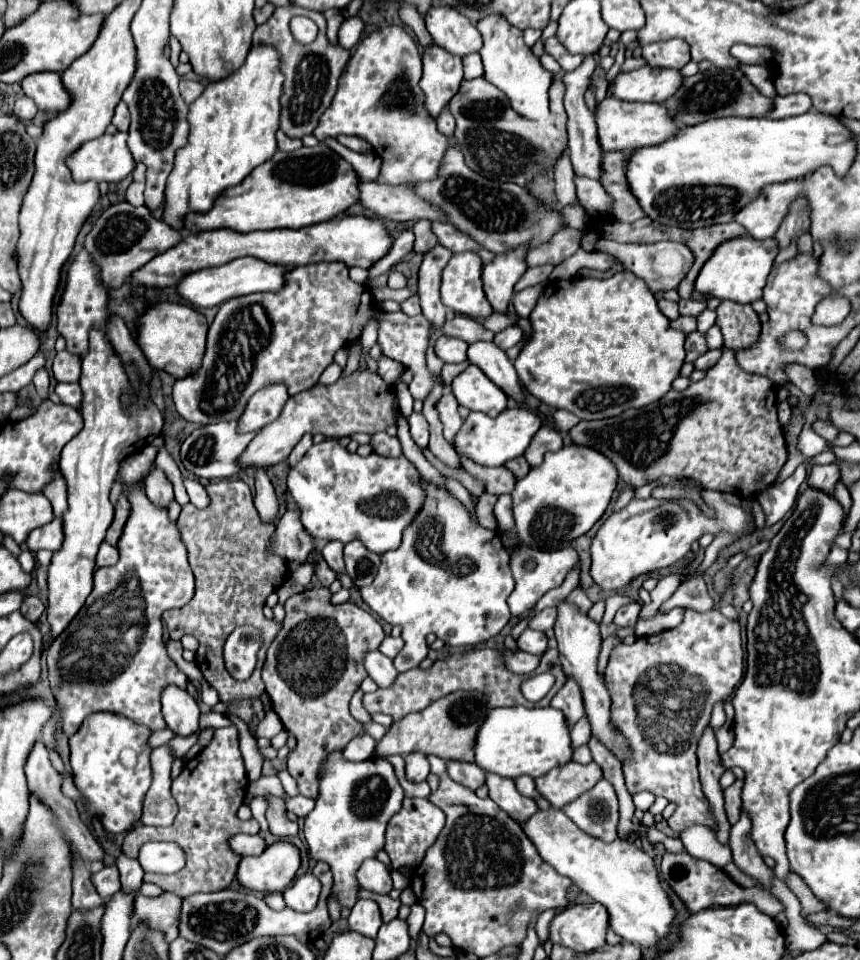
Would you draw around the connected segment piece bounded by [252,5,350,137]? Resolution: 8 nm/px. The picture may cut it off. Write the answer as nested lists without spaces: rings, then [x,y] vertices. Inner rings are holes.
[[[294,5],[276,7],[272,17],[264,25],[256,27],[254,37],[252,37],[252,45],[266,45],[266,43],[278,51],[280,69],[286,77],[284,93],[282,93],[282,101],[280,101],[280,105],[282,105],[280,131],[284,131],[288,137],[312,135],[312,131],[318,125],[318,119],[332,103],[332,97],[334,97],[336,85],[338,85],[338,77],[340,77],[346,61],[350,59],[350,51],[340,47],[340,45],[332,45],[328,41],[326,17],[320,11],[310,11],[310,9],[302,9],[302,7],[294,7]],[[296,15],[310,17],[318,25],[318,37],[314,43],[300,45],[298,41],[294,41],[290,27],[288,27],[288,19],[292,19]]]

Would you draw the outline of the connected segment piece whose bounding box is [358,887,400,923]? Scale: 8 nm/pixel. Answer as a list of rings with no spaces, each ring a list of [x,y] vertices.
[[[360,887],[360,891],[358,891],[358,897],[360,897],[360,899],[374,899],[374,901],[378,903],[380,911],[382,911],[382,919],[384,919],[384,923],[388,923],[388,921],[392,921],[392,919],[396,919],[396,917],[398,917],[400,899],[392,899],[390,895],[370,893],[370,891],[362,889],[362,887]]]

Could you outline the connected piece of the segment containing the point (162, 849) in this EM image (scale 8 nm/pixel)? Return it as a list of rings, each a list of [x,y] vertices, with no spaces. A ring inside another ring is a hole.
[[[146,843],[138,853],[138,861],[144,873],[172,874],[185,866],[185,854],[174,843]],[[152,865],[154,865],[153,871]]]

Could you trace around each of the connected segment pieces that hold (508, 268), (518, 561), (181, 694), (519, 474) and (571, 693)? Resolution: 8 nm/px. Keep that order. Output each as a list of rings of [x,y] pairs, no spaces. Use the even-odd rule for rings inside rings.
[[[518,247],[512,253],[496,255],[492,263],[484,265],[482,271],[484,293],[496,313],[506,313],[512,299],[512,287],[526,271],[524,257],[526,257],[526,249]]]
[[[534,547],[518,549],[518,553],[514,553],[514,557],[510,559],[510,567],[512,567],[512,573],[514,573],[514,579],[516,579],[516,589],[508,597],[510,611],[514,615],[524,615],[526,611],[530,611],[546,591],[562,585],[566,573],[576,565],[576,561],[578,561],[578,553],[572,547],[564,547],[564,549],[558,549],[558,551],[540,551],[540,549],[534,549]],[[530,559],[534,559],[534,563],[536,563],[534,569],[526,567],[526,561],[530,561]]]
[[[168,685],[168,689],[162,689],[162,715],[170,729],[174,729],[176,735],[190,735],[198,729],[198,717],[200,709],[196,699],[186,691],[178,689],[178,685]]]
[[[516,457],[516,459],[508,461],[504,467],[506,467],[506,469],[510,469],[510,471],[514,473],[514,477],[516,477],[516,479],[522,479],[522,477],[530,471],[530,465],[528,465],[528,461],[526,461],[524,457]]]
[[[566,677],[566,685],[562,685],[562,689],[554,695],[552,707],[564,711],[570,725],[574,725],[584,715],[582,691],[578,689],[578,683],[572,677]]]

